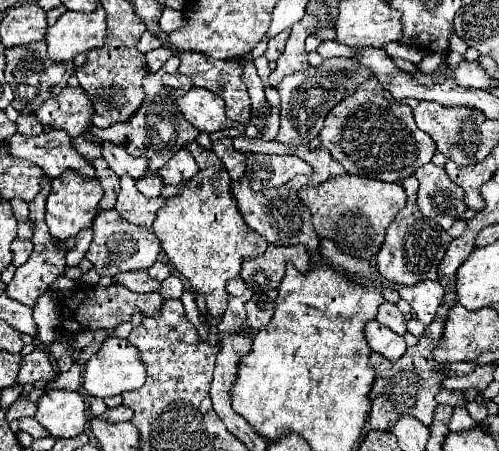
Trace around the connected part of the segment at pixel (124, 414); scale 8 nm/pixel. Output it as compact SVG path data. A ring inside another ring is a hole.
M117 406L117 408L109 408L105 414L101 414L99 416L101 420L109 420L109 422L131 422L131 418L133 418L133 412L131 412L131 408L127 408L127 406Z

